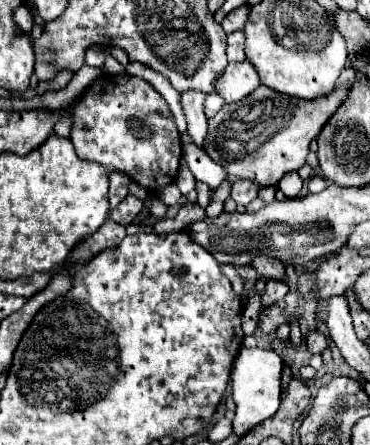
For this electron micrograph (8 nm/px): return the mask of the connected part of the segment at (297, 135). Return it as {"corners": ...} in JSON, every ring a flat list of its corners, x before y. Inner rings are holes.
{"corners":[[349,84,333,90,317,100,299,100,281,92,259,86,247,98,225,104,209,118,209,132,203,142,203,152,227,172,227,182,249,180,259,186,275,186,285,172,299,170,305,164,309,142,317,138,325,122,341,106]]}

